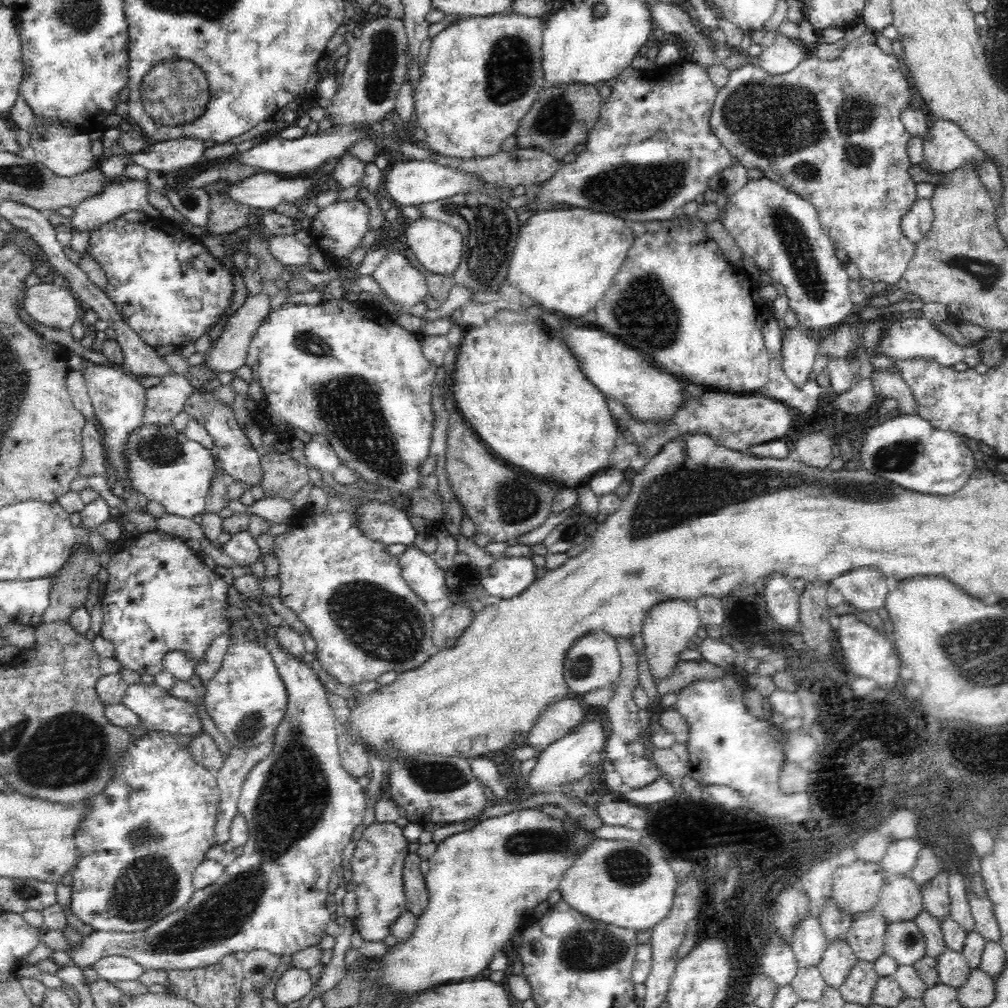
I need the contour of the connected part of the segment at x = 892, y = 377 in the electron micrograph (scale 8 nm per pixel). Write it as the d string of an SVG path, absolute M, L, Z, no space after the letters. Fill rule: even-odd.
M874 369L870 379L872 379L872 384L882 399L895 399L898 402L898 409L901 414L916 412L918 408L917 399L906 381L902 379L902 375L896 370Z

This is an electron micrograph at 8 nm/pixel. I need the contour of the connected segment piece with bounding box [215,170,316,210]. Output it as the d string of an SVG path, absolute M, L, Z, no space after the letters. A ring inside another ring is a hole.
M257 170L254 174L242 178L240 182L232 184L222 179L215 182L216 188L219 192L226 192L227 196L247 208L275 208L281 202L293 202L299 198L305 197L309 190L316 190L316 179L308 177L291 177L281 178L276 173L269 173L262 170Z

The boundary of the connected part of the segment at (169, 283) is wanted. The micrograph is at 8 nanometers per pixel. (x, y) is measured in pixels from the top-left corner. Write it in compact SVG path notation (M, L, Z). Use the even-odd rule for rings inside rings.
M122 217L88 234L87 253L106 271L106 295L124 321L150 346L188 345L224 320L232 300L232 272L186 233L176 236Z

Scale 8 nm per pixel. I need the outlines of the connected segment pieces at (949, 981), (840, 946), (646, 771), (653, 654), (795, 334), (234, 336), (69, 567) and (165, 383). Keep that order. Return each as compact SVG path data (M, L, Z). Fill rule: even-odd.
M946 948L937 958L937 976L940 977L940 983L946 986L960 988L970 976L971 970L965 955L950 948Z
M837 939L834 942L828 942L826 952L817 967L827 986L839 989L858 961L859 958L849 942L846 939Z
M629 753L625 758L613 762L613 765L616 772L622 775L622 783L630 789L645 788L661 777L656 764L648 756L640 757Z
M666 601L653 606L644 621L642 636L646 644L644 656L650 664L654 680L670 676L674 666L681 661L681 652L688 649L691 638L697 634L700 627L702 627L700 613L697 611L695 601Z
M788 328L782 337L782 368L788 378L795 386L803 387L812 376L812 365L816 360L817 350L821 339L811 338L805 330L797 328Z
M260 292L260 294L250 294L246 298L243 306L230 316L224 327L224 333L216 341L216 344L211 346L204 355L204 360L201 362L203 368L209 371L217 372L234 372L241 366L246 364L247 347L250 344L251 336L255 332L255 328L267 316L270 311L271 298L268 297L267 292Z
M92 548L73 551L65 565L53 575L49 607L42 614L40 624L68 621L75 607L86 602L90 581L100 568L94 556L96 552Z
M166 374L156 386L148 388L143 424L172 425L172 419L184 411L185 401L195 390L188 379L182 374Z

